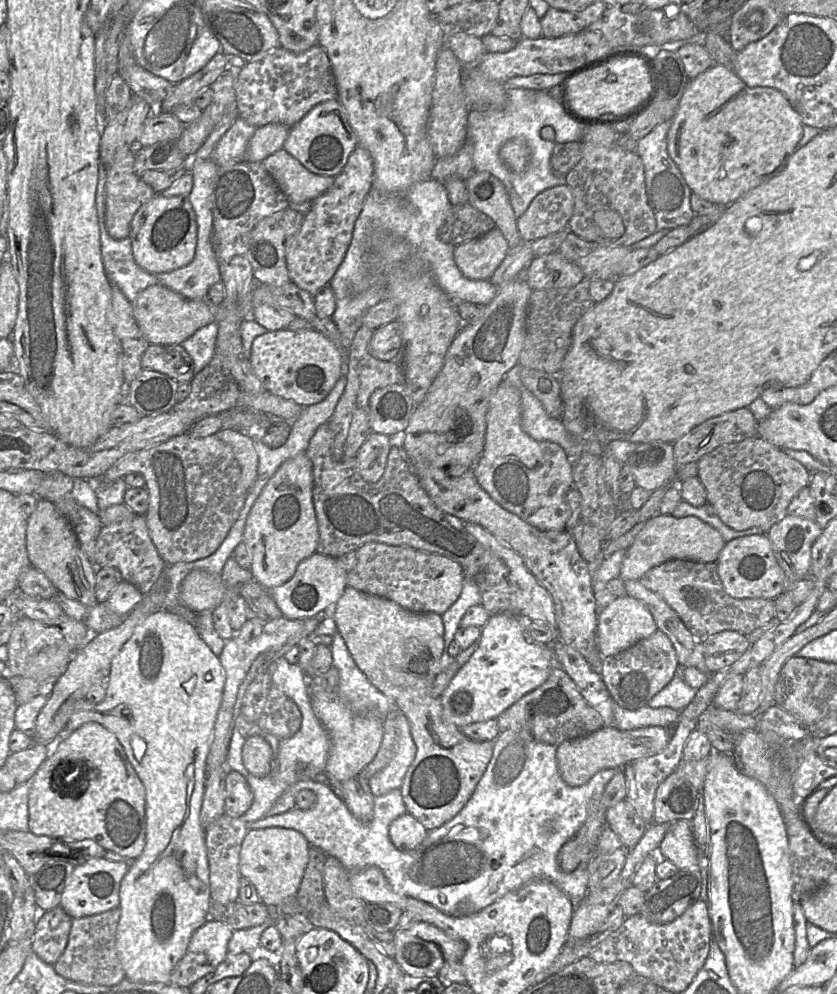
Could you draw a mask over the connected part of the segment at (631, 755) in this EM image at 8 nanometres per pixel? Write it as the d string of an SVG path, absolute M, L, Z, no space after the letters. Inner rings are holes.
M603 726L586 736L562 742L556 749L558 770L568 786L582 786L602 770L622 769L632 760L660 753L667 747L670 738L671 732L666 727L619 730L613 726Z

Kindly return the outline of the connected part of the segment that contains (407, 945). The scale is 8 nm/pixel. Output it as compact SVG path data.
M417 922L403 930L394 930L394 960L409 975L414 977L437 976L440 969L448 962L460 962L466 943L447 935L444 931L427 922Z

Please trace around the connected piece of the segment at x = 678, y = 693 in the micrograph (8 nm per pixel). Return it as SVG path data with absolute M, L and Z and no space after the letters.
M678 664L672 680L648 702L648 706L670 707L681 712L692 702L698 689L692 688L684 681L682 669L683 667Z

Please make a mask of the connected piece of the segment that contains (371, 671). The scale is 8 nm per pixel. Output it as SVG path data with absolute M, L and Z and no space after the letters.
M347 586L334 607L333 618L356 665L409 720L411 735L417 750L401 786L407 812L428 831L441 827L452 820L469 801L486 771L494 750L494 741L469 739L455 724L447 721L443 715L440 699L430 694L435 678L439 674L444 648L442 615L435 612L415 613L404 609L392 600Z

